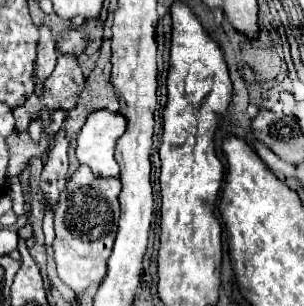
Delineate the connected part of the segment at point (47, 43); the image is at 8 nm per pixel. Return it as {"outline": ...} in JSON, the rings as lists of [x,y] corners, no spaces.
{"outline":[[[39,26],[39,30],[41,30],[41,38],[39,38],[39,56],[37,56],[37,90],[35,90],[37,96],[43,94],[43,82],[57,64],[57,50],[51,30],[45,26]]]}

